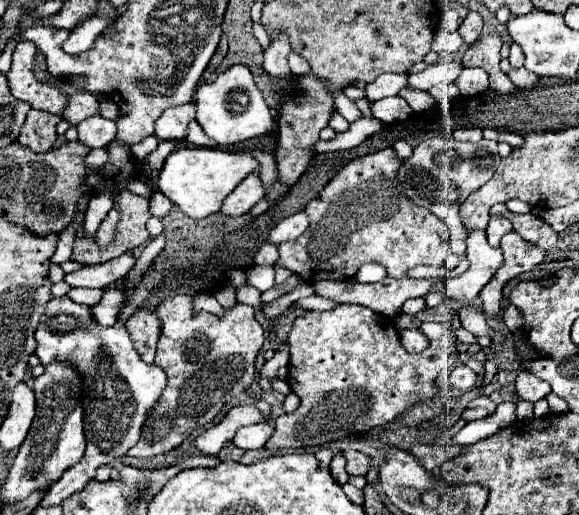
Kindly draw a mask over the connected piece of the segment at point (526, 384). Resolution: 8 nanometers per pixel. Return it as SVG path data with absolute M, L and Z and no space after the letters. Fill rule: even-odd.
M518 371L516 391L518 391L518 395L520 395L522 399L536 403L536 401L540 401L540 399L546 399L546 397L552 393L552 387L550 387L546 381L530 375L528 371Z

